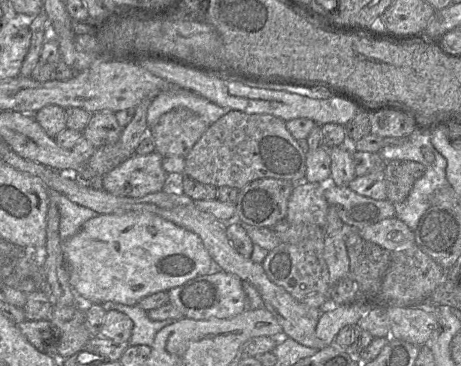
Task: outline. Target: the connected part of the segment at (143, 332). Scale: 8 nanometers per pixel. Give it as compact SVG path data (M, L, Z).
M106 302L102 306L107 310L116 310L126 314L133 321L133 329L128 341L130 346L146 345L152 347L156 333L177 320L166 319L153 321L147 316L147 311L137 305L127 306L115 302Z

